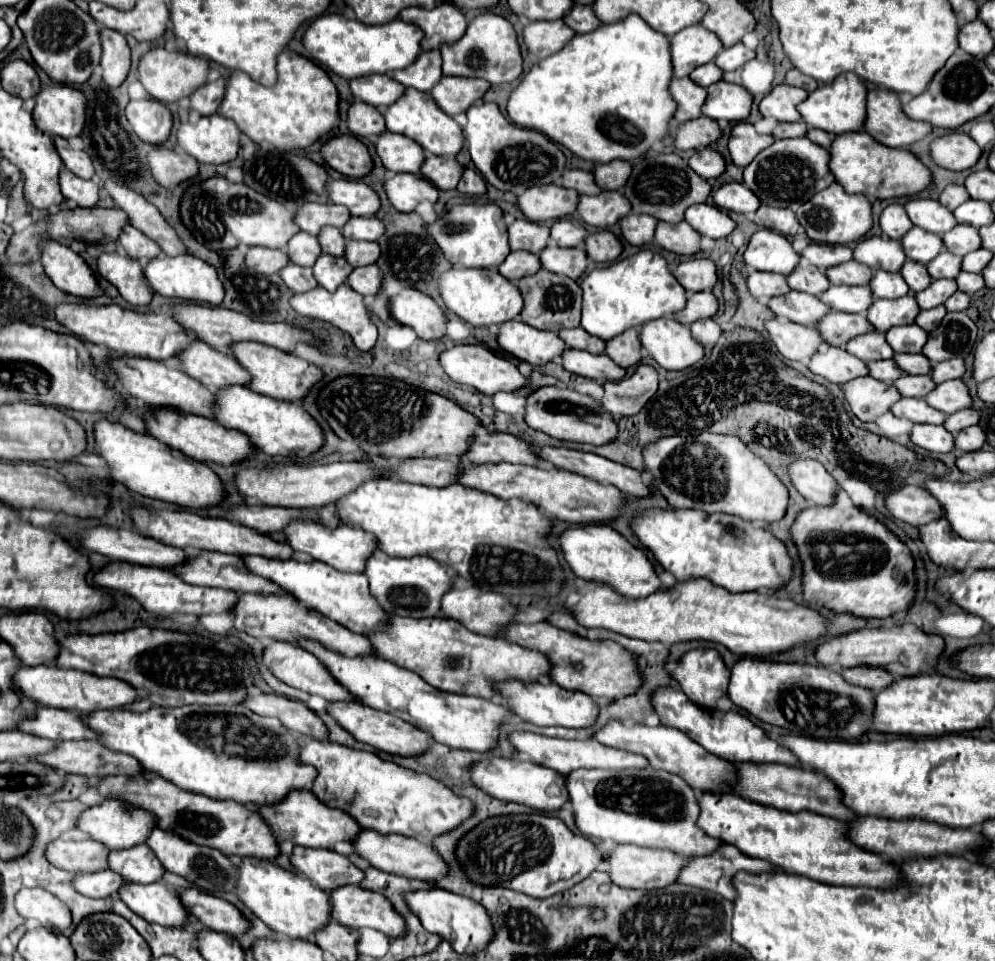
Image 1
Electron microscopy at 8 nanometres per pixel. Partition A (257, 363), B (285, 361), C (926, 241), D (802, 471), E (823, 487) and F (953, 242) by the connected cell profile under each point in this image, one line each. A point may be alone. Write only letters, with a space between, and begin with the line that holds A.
A B
C
D E
F

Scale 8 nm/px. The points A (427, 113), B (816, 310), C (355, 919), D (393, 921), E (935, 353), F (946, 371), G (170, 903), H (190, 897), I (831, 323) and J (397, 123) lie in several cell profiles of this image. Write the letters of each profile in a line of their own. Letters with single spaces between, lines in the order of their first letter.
A J
B
C D
E
F
G
H
I

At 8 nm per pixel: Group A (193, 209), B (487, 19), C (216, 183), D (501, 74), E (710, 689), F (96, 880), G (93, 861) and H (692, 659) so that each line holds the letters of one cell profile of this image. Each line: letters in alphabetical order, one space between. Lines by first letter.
A C
B D
E H
F
G

